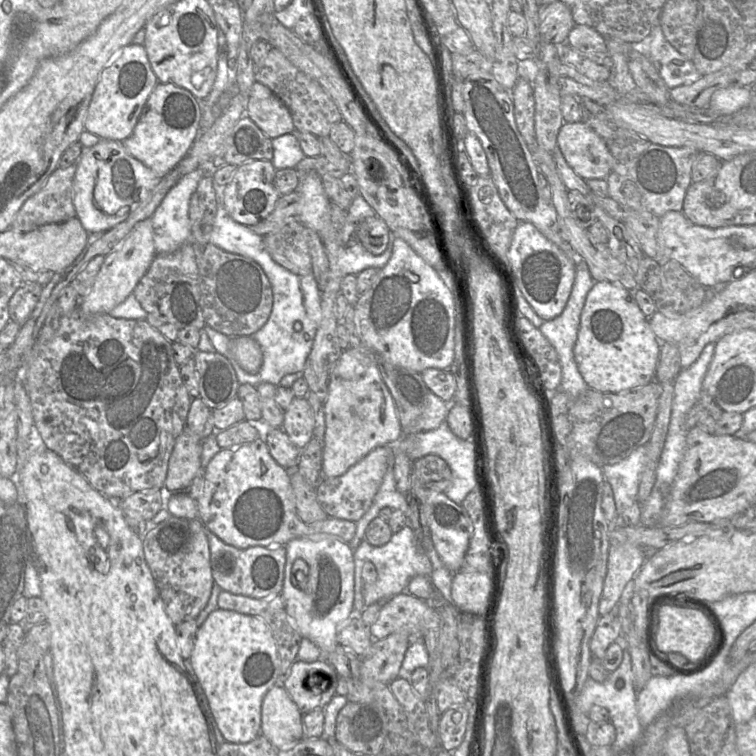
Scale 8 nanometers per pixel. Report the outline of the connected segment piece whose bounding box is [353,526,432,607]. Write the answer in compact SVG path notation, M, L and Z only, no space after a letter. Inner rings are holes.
M408 526L392 534L391 539L383 546L373 546L366 540L361 541L357 548L353 550L353 559L354 590L361 590L361 571L365 562L371 562L376 568L376 580L372 585L366 587L363 594L366 607L376 602L385 602L390 597L404 592L413 577L423 575L430 578L432 573L432 566L428 557L423 549L416 547L415 534Z

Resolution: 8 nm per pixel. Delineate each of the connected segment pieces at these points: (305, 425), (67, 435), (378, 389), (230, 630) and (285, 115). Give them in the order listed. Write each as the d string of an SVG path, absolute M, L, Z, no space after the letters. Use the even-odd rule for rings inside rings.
M294 398L284 411L282 430L302 450L313 437L314 418L306 398Z
M78 311L62 316L60 326L54 336L37 356L33 357L29 351L24 359L23 367L25 367L26 391L30 399L34 429L44 446L75 469L95 491L109 500L121 500L138 492L157 491L164 487L169 459L177 437L186 426L187 415L193 399L181 378L180 366L173 357L172 342L148 324L146 319L117 319L108 313L83 316Z
M362 345L343 350L333 368L323 408L323 478L343 475L373 449L392 446L402 437L395 403L382 380L377 357Z
M218 607L198 628L189 665L226 742L249 743L261 735L262 702L280 675L276 642L262 619Z
M256 81L248 98L246 115L270 139L295 130L289 109L268 87Z

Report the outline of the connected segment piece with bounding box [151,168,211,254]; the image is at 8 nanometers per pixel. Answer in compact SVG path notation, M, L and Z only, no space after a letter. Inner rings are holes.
M198 168L169 190L151 217L157 254L171 253L190 241L189 204L200 180L211 171Z

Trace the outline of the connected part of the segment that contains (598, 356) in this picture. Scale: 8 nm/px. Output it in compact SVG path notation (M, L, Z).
M608 281L596 282L581 312L574 357L590 389L619 393L655 379L661 342L635 299L635 291Z

